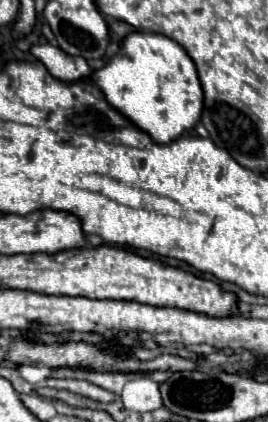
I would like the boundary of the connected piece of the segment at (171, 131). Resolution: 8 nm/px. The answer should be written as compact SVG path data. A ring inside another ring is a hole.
M132 32L122 42L120 52L104 68L94 72L94 80L112 108L132 120L156 144L168 144L180 138L202 118L204 92L196 66L180 44L162 34Z

